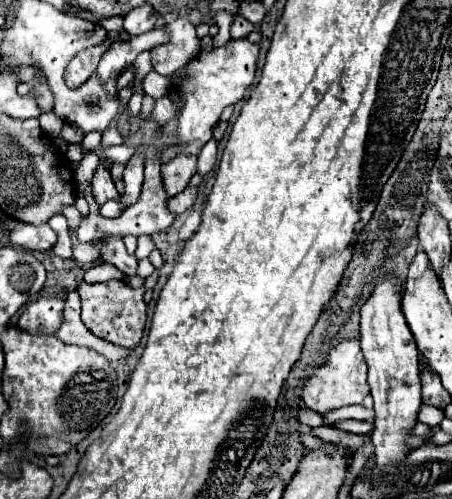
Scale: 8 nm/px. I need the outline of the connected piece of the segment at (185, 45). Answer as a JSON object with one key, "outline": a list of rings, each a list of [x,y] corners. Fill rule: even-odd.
{"outline":[[[175,19],[167,23],[167,35],[169,41],[161,43],[151,49],[153,69],[159,75],[171,75],[177,69],[185,67],[189,59],[193,59],[201,47],[201,39],[195,33],[195,25],[191,25],[187,19]]]}

